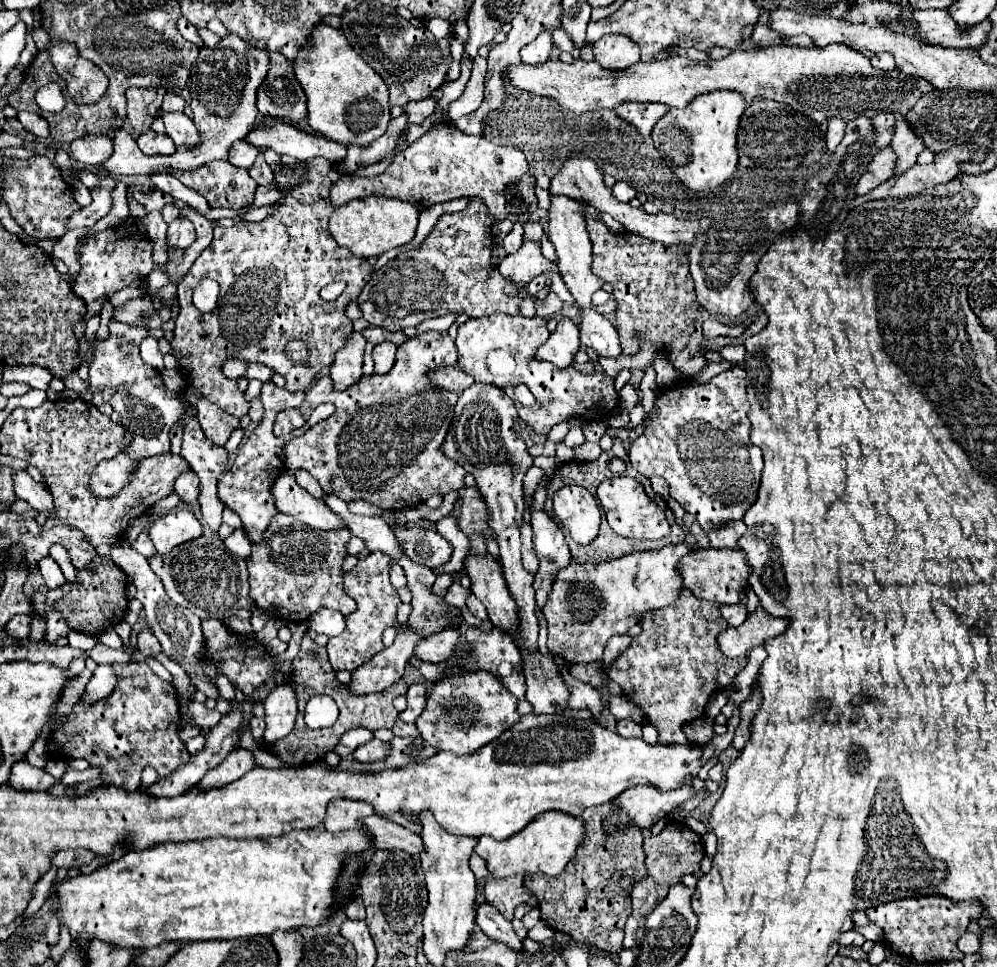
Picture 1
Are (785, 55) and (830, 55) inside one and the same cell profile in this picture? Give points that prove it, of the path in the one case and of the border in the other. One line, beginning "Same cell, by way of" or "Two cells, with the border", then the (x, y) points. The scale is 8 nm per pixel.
Same cell, by way of (805, 55)

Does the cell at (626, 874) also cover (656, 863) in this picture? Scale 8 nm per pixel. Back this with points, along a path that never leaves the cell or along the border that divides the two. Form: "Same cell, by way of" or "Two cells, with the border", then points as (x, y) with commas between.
Two cells, with the border (624, 949), (625, 924), (632, 914), (630, 891), (638, 881), (646, 878), (648, 874), (645, 864), (646, 854), (643, 850), (644, 839)

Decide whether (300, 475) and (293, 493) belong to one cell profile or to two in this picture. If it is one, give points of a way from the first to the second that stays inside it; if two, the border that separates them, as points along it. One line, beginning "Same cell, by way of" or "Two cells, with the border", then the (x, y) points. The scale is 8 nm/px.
Two cells, with the border (294, 473), (295, 480), (299, 486), (302, 486), (315, 498), (321, 499)

